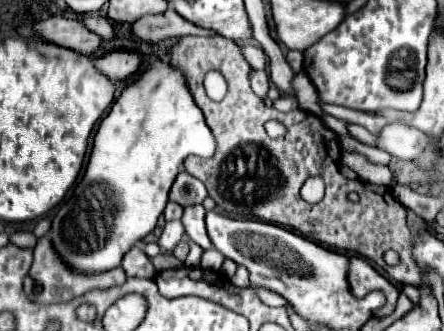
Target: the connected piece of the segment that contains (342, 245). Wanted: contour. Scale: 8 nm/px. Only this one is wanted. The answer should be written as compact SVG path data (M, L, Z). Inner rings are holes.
M187 35L171 47L169 59L175 67L179 67L185 73L193 99L203 111L205 121L217 141L215 161L203 157L187 157L183 163L185 171L203 181L209 197L217 203L217 207L223 213L235 219L253 215L257 219L289 227L301 233L303 237L313 239L315 243L339 251L351 251L377 263L397 283L421 287L421 269L413 259L413 233L405 221L405 207L389 193L389 187L371 185L359 179L351 181L339 173L341 143L335 131L327 129L317 115L309 115L307 111L295 109L289 113L279 113L271 105L267 107L265 101L251 91L251 65L245 61L239 45L231 39ZM213 69L219 71L225 77L225 81L229 81L229 91L225 99L221 99L219 103L211 101L203 89L203 75ZM269 119L281 121L287 133L279 139L271 139L263 127L263 123ZM313 175L321 175L327 185L325 197L317 205L305 203L299 195L299 189L305 183L305 179ZM351 191L359 195L357 203L347 199ZM387 249L399 253L399 267L389 267L381 259Z

